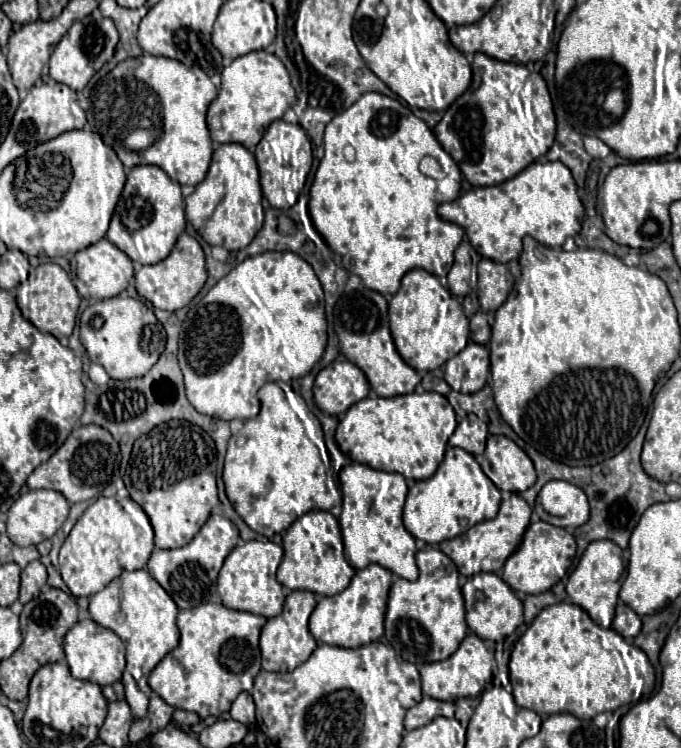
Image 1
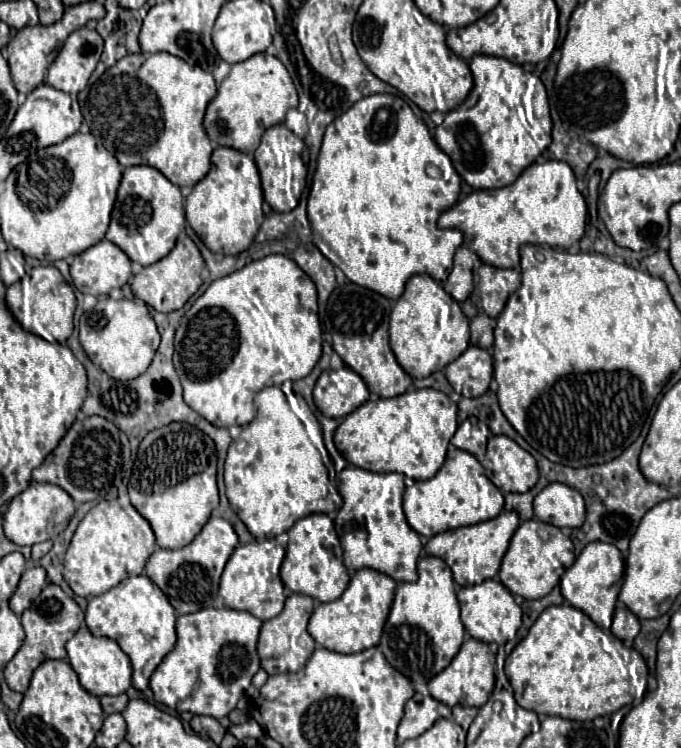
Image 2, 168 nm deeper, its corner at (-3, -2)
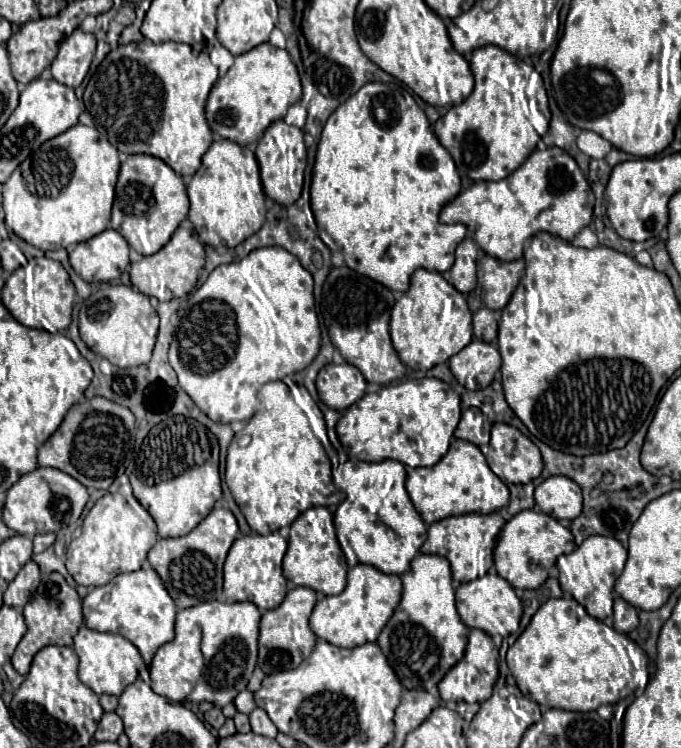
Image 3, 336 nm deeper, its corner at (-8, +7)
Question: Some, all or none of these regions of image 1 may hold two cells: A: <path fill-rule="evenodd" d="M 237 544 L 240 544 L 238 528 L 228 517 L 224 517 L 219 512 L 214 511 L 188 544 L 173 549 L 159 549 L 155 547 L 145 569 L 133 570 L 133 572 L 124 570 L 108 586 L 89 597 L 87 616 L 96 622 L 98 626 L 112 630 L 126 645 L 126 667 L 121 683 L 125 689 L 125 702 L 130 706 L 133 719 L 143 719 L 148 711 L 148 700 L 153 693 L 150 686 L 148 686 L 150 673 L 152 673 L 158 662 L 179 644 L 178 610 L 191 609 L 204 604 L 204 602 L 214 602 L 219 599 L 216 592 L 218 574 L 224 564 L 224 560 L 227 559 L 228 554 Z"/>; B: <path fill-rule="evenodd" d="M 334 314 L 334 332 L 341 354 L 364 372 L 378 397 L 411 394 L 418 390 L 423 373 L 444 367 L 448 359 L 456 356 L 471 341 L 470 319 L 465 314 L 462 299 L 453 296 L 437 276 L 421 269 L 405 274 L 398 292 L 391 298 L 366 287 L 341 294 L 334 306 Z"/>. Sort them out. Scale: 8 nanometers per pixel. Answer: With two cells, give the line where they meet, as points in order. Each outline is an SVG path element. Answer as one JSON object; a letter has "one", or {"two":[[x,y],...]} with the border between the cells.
{"A":{"two":[[146,568],[149,575],[169,595],[178,609]]},"B":{"two":[[388,298],[388,326],[395,350],[420,375]]}}

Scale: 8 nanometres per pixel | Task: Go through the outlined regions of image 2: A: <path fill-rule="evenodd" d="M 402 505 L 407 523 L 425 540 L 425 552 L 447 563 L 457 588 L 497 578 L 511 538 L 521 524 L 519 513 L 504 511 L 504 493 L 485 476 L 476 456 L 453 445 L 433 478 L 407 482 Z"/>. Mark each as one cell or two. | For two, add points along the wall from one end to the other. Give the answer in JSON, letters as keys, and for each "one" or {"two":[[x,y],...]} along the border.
{"A":{"two":[[503,511],[490,519],[447,529],[425,540]]}}

